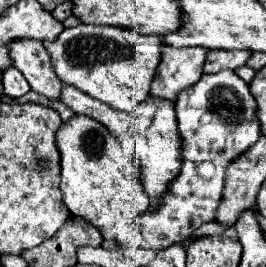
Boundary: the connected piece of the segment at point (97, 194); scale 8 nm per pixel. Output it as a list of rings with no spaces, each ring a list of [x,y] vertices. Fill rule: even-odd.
[[[76,114],[68,122],[62,122],[56,132],[56,148],[62,166],[60,192],[66,208],[100,228],[106,240],[114,240],[122,228],[148,210],[148,194],[140,184],[140,174],[128,166],[118,138],[104,124]]]

